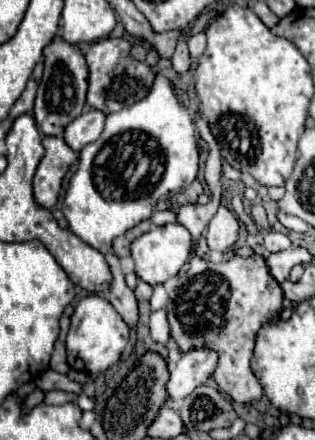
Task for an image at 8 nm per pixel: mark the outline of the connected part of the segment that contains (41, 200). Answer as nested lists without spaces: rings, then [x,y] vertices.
[[[56,136],[44,138],[42,144],[46,148],[46,154],[34,174],[34,200],[40,208],[50,210],[58,202],[62,180],[70,166],[76,162],[78,154],[70,150],[62,138]]]

